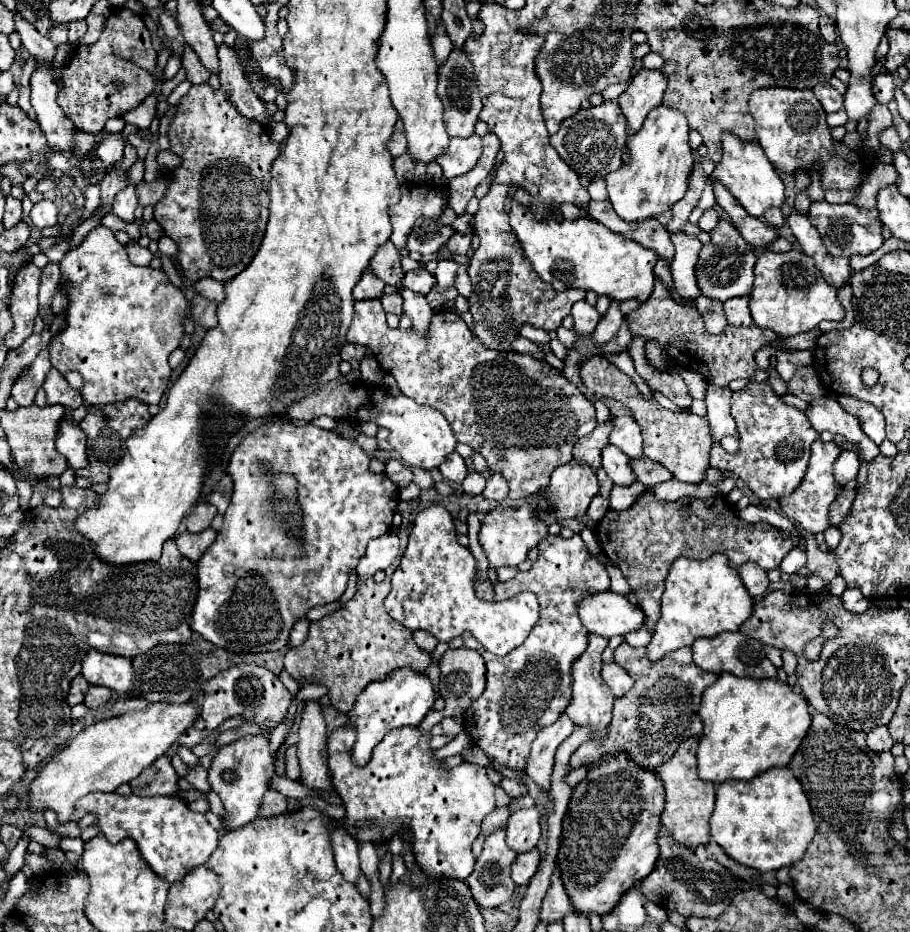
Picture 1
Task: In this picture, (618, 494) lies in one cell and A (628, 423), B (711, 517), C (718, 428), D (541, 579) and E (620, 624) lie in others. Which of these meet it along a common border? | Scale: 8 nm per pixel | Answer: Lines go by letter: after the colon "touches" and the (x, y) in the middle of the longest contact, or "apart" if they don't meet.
A: apart
B: touches (631, 505)
C: apart
D: apart
E: apart

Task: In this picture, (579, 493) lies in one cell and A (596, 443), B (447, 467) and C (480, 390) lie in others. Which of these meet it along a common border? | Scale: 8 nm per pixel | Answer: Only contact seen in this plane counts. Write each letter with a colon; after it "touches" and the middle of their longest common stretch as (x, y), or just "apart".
A: touches (584, 464)
B: apart
C: touches (552, 472)

